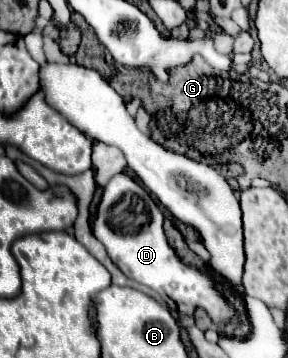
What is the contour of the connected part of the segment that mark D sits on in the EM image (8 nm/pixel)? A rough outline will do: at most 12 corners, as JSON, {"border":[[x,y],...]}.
{"border":[[125,173],[91,231],[125,277],[177,313],[229,321],[213,279],[179,261],[163,213]]}

